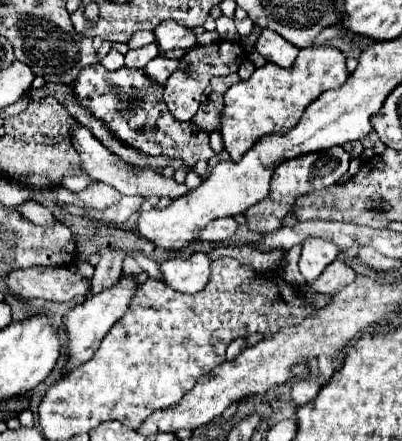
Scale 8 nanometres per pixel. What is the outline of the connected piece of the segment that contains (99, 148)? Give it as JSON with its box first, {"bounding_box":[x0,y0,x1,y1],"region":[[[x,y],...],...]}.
{"bounding_box":[70,126,190,198],"region":[[[74,126],[70,130],[70,140],[72,140],[72,146],[76,148],[76,152],[80,154],[80,160],[82,160],[82,168],[88,172],[88,176],[92,180],[98,180],[98,182],[104,182],[104,184],[110,184],[114,186],[118,192],[126,194],[126,196],[166,196],[166,198],[180,198],[184,196],[186,192],[190,192],[190,188],[186,184],[178,184],[174,178],[166,178],[162,174],[158,174],[156,170],[152,168],[140,168],[140,170],[132,170],[128,164],[122,164],[118,162],[118,158],[84,126]]]}

